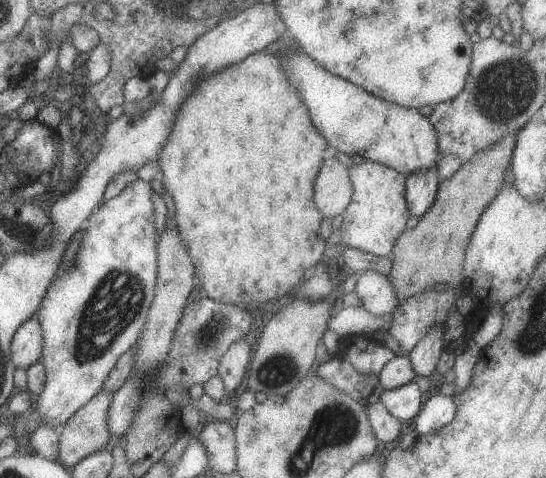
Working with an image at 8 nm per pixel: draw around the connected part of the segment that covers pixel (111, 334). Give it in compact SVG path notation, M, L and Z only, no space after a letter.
M136 180L130 182L121 192L120 195L113 197L109 200L103 200L98 207L94 208L91 216L87 219L84 227L84 233L79 241L77 252L75 255L75 262L69 268L60 267L57 271L57 276L52 280L50 287L48 287L44 299L40 304L39 310L36 315L39 324L43 331L43 354L42 363L45 367L47 380L42 390L42 393L38 397L34 398L34 407L32 410L39 411L41 417L41 423L48 423L55 427L64 425L68 419L76 413L85 403L88 403L89 399L92 399L100 390L103 389L106 378L109 376L110 371L114 369L118 358L128 351L137 341L140 339L140 334L144 329L144 324L147 320L149 307L155 298L155 289L157 284L157 225L155 224L155 209L151 197L153 196L153 189L148 182L143 180Z

